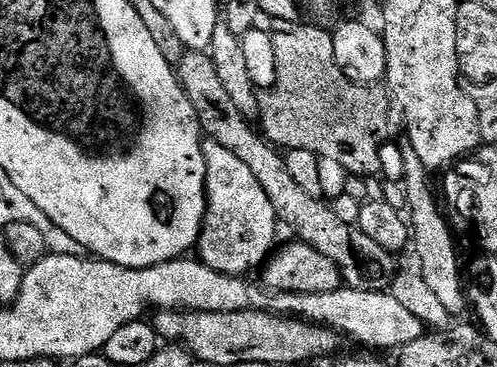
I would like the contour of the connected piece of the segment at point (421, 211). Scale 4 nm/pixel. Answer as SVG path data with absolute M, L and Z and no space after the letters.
M409 146L403 148L404 176L401 181L401 188L407 195L407 208L409 213L409 227L415 256L419 259L417 271L425 278L425 283L433 290L433 294L445 310L452 314L468 311L469 301L465 291L465 282L459 278L459 252L455 249L455 240L451 237L451 230L446 220L439 213L439 204L431 194L431 180L429 170L417 158L417 150Z

